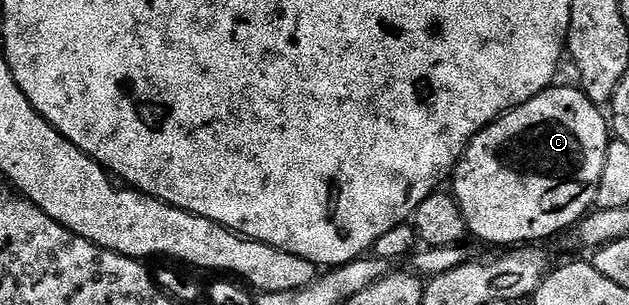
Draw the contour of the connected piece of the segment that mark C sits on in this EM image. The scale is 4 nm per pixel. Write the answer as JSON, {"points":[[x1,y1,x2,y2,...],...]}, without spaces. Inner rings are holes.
{"points":[[549,87,544,92,539,93,534,99,522,103,516,109,511,109,509,113,503,113,497,121,490,122,482,132,474,135,468,142,464,153,460,156,460,161,450,174,450,192,456,198,458,207,464,216,464,227,469,234,472,233,480,241,485,241,488,245,500,245,496,247,520,247,525,243,540,243,543,237,552,237,555,233,560,233,563,229,571,230,581,217,585,216,593,208,596,200,596,184,600,182,602,167,605,163,606,147,610,140,610,121,602,114,601,106,595,105,587,95,579,88,556,89]]}

